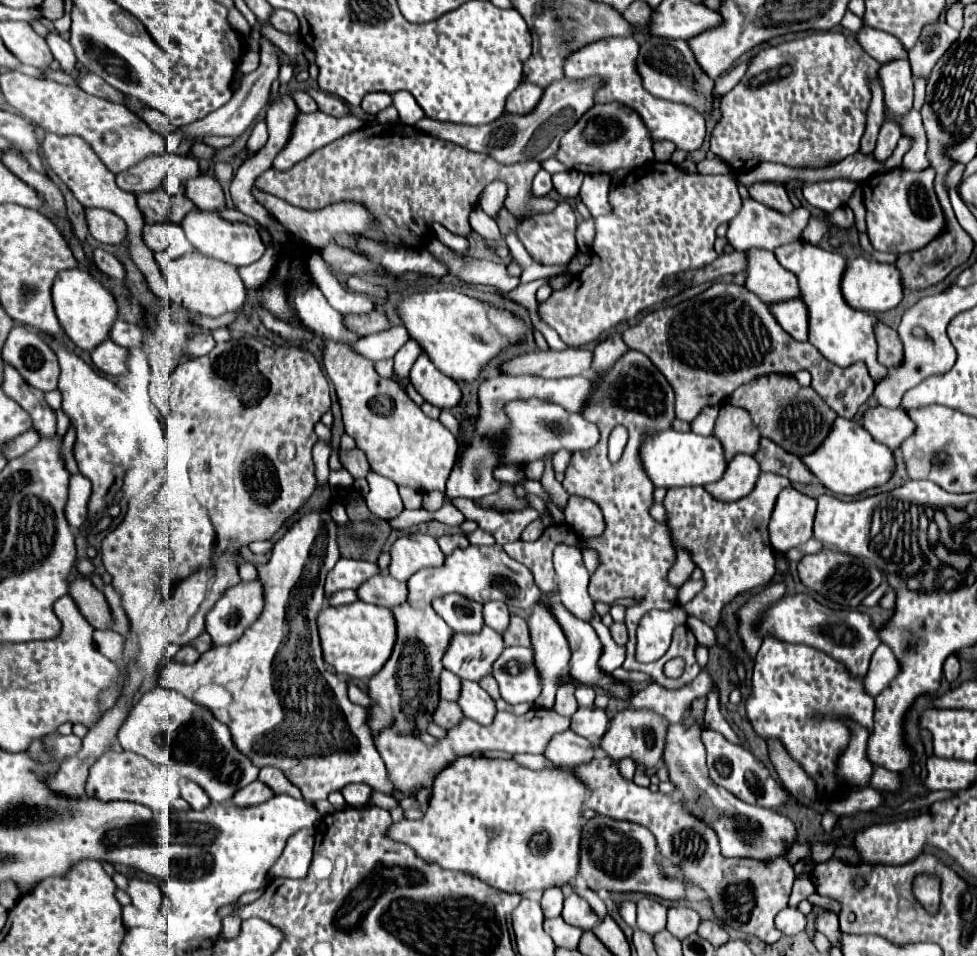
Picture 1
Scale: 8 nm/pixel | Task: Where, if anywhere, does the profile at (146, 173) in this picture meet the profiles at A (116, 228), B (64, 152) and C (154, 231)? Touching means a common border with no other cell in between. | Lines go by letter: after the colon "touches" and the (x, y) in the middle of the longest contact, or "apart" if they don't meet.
A: apart
B: touches (121, 187)
C: apart

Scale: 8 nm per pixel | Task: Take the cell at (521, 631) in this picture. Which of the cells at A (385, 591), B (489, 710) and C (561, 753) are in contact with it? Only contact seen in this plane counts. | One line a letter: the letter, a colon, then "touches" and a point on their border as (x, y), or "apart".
A: apart
B: apart
C: apart

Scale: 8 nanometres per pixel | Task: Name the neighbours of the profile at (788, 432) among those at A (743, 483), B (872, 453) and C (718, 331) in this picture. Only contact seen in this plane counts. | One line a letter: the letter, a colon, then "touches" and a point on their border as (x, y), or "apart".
A: apart
B: touches (823, 441)
C: touches (756, 378)

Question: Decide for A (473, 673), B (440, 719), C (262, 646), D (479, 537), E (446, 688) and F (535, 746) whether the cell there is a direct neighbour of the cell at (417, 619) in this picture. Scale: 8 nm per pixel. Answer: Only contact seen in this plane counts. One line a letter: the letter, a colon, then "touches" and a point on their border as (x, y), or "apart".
A: touches (445, 651)
B: touches (434, 710)
C: touches (367, 725)
D: touches (482, 545)
E: touches (438, 684)
F: touches (396, 731)

